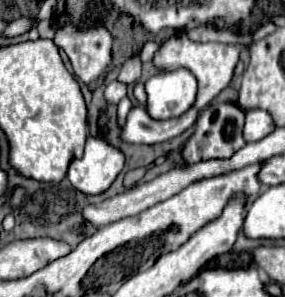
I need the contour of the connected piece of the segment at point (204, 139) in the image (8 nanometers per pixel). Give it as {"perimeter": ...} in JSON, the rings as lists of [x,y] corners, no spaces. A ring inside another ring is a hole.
{"perimeter":[[[210,104],[206,110],[200,112],[200,116],[196,120],[196,130],[184,148],[184,164],[232,156],[236,150],[240,150],[246,144],[242,138],[242,126],[244,126],[244,112],[238,106]]]}

